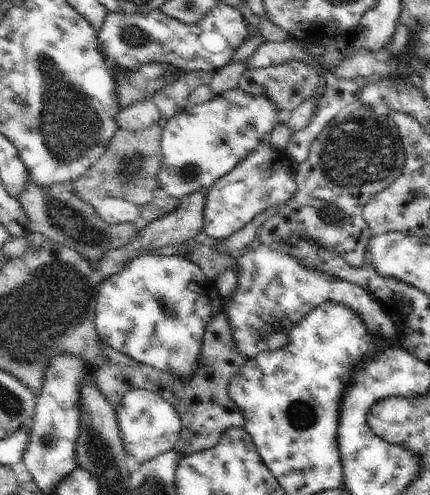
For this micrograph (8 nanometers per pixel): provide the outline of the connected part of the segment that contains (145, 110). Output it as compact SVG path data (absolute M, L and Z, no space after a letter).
M145 99L132 104L125 110L120 110L115 122L118 129L138 131L158 123L160 118L160 112L154 102L151 99Z

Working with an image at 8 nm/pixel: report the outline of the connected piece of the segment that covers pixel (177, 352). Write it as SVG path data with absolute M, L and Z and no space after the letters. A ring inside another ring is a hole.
M141 255L135 260L132 260L125 266L121 272L116 275L106 278L100 285L98 285L94 292L94 297L97 300L97 306L95 307L95 328L104 345L110 346L114 351L128 356L137 362L144 365L152 366L156 369L170 370L174 372L178 377L188 379L195 372L197 361L200 355L201 345L203 342L204 332L208 324L224 310L224 304L220 299L219 293L215 282L208 279L200 267L192 262L186 256L149 256Z

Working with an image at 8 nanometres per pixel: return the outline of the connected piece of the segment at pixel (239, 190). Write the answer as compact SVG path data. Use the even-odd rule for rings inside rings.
M261 141L231 172L221 177L205 196L203 232L214 239L227 239L244 228L256 216L277 205L286 205L299 192L292 158L284 149Z

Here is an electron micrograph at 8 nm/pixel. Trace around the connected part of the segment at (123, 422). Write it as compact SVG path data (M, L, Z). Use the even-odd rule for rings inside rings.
M145 389L130 390L121 397L115 412L125 452L140 465L172 451L179 442L183 423L174 406L161 395Z

